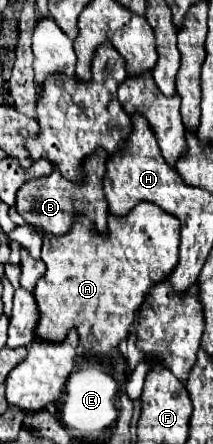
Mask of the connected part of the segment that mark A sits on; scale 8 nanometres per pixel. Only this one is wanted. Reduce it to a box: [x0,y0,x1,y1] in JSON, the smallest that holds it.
[34,202,180,356]

